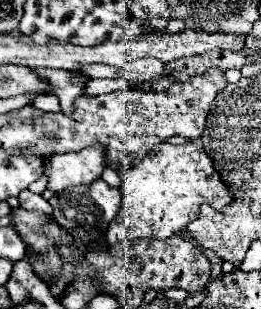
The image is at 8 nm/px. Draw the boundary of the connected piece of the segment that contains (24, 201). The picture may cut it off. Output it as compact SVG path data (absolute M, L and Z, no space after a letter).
M25 189L25 191L19 195L19 203L21 203L23 209L29 209L29 211L41 211L41 213L45 213L49 219L53 219L53 211L51 211L49 201L45 201L41 195L31 193L29 189Z

